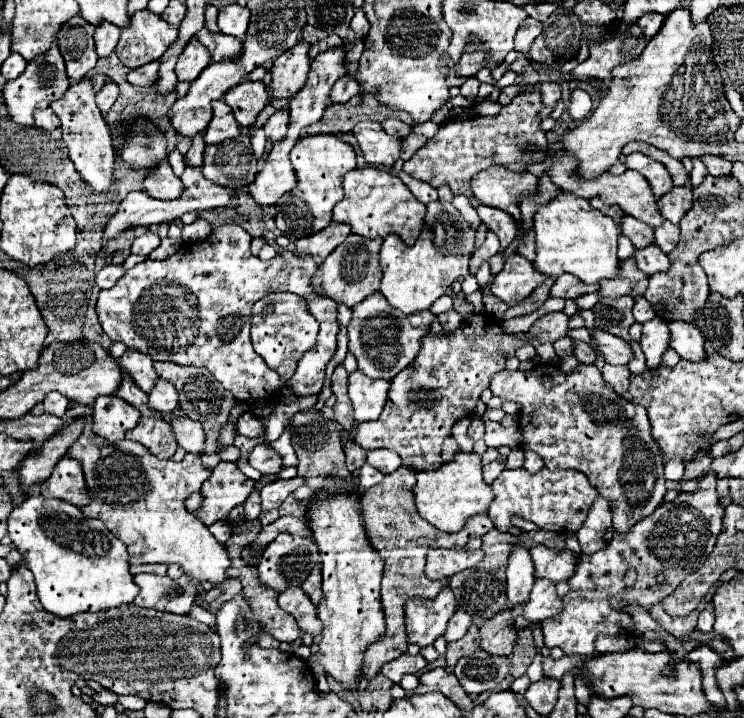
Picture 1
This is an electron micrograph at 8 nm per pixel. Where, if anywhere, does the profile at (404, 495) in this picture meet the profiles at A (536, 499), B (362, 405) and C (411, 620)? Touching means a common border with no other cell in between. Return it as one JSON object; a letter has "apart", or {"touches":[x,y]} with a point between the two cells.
{"A":{"touches":[490,519]},"B":"apart","C":{"touches":[408,600]}}

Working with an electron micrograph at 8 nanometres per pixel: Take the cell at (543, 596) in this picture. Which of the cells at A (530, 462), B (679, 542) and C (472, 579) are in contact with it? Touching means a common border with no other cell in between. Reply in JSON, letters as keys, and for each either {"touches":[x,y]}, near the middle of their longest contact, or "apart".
{"A":"apart","B":{"touches":[556,614]},"C":"apart"}

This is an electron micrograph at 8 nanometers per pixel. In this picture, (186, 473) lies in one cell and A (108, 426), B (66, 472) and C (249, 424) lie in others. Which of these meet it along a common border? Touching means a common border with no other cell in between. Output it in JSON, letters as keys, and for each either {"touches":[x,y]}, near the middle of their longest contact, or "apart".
{"A":{"touches":[101,435]},"B":{"touches":[83,478]},"C":"apart"}

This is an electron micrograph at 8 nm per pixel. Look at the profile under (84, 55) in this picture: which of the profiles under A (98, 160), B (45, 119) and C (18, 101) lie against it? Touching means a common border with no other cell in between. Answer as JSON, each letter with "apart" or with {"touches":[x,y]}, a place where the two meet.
{"A":{"touches":[80,80]},"B":"apart","C":{"touches":[64,61]}}

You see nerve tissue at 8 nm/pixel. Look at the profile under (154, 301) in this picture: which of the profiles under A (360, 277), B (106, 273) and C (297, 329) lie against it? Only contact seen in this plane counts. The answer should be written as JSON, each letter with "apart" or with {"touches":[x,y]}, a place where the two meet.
{"A":{"touches":[319,291]},"B":{"touches":[116,281]},"C":{"touches":[304,352]}}

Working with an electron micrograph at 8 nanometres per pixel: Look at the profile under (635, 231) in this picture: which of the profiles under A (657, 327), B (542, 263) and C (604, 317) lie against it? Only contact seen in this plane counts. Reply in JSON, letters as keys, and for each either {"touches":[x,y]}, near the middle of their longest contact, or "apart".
{"A":"apart","B":{"touches":[619,228]},"C":"apart"}

